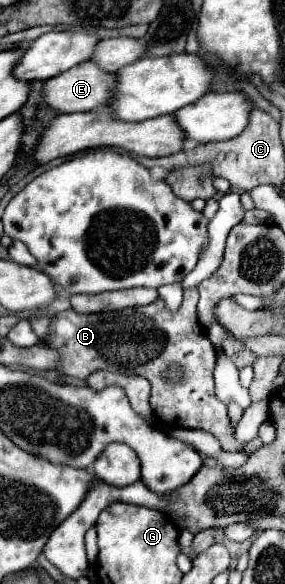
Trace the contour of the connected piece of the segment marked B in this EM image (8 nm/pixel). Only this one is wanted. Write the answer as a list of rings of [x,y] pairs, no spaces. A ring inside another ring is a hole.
[[[189,288],[185,290],[183,304],[177,314],[167,310],[161,300],[155,300],[149,306],[101,314],[77,314],[75,310],[65,310],[51,318],[49,334],[43,344],[53,344],[59,352],[55,370],[77,380],[87,380],[97,370],[147,378],[151,384],[150,407],[163,426],[175,422],[175,428],[207,430],[221,442],[223,450],[235,452],[241,450],[243,444],[235,442],[227,408],[213,392],[213,368],[217,356],[205,328],[197,322],[197,300],[199,292]],[[171,364],[183,368],[183,380],[179,384],[171,384],[163,376]]]

